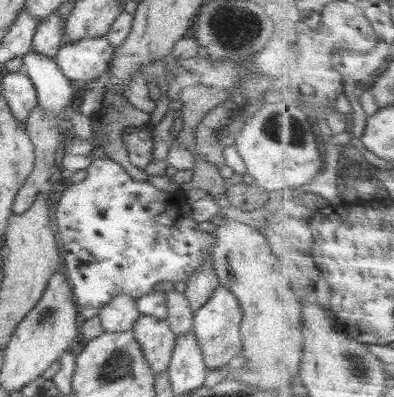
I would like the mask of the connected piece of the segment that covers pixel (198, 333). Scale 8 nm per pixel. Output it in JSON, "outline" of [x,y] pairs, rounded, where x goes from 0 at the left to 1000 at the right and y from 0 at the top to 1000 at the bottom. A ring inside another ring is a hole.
{"outline":[[[556,720],[518,771],[492,783],[490,831],[528,932],[569,927],[609,909],[617,887],[612,806],[617,786],[604,753],[574,723]]]}

